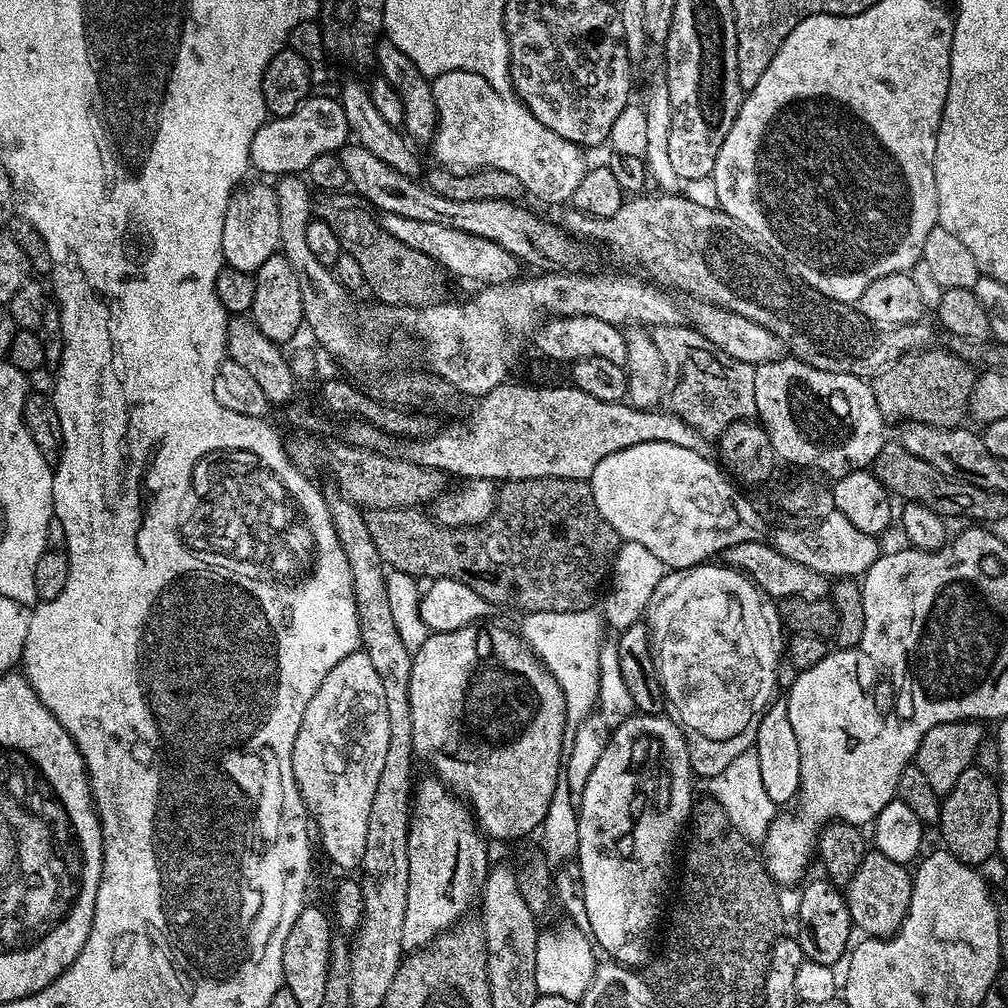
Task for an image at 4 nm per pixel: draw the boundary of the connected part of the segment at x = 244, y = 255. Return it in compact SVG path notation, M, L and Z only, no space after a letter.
M260 182L239 185L225 203L222 252L225 265L254 274L267 258L277 253L280 240L280 214L275 189Z

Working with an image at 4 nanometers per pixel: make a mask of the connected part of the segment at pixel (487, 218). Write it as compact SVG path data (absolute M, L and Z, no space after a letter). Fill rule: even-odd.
M348 142L338 152L338 159L342 167L346 170L350 181L350 188L355 195L359 196L361 201L367 202L377 213L380 214L398 214L399 217L418 219L423 222L434 222L434 224L449 227L452 230L464 231L466 234L476 235L478 238L489 239L490 242L497 243L502 250L508 251L514 256L521 265L533 264L536 270L555 270L558 272L584 272L592 264L592 250L589 243L572 237L570 233L565 232L559 223L551 224L548 220L522 208L519 203L510 200L499 200L498 198L482 198L474 202L458 202L438 194L433 188L429 188L427 183L419 179L398 174L394 166L386 166L382 158L370 154L360 144Z

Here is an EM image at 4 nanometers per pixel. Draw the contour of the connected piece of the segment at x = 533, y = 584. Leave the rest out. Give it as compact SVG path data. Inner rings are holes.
M551 476L501 483L493 511L486 520L468 527L441 527L431 515L423 516L420 512L423 511L419 507L414 507L370 508L363 513L365 529L369 531L381 561L388 568L390 566L396 572L405 572L408 576L404 576L408 578L428 576L429 581L457 579L470 586L474 593L481 595L491 606L509 604L512 608L521 608L520 612L524 614L591 609L609 579L622 543L619 534L599 513L591 486L586 480Z

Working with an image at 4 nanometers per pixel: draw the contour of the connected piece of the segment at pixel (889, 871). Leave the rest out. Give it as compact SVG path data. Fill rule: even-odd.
M875 850L865 851L862 862L846 885L850 918L859 931L860 928L864 931L865 937L887 938L900 929L906 910L910 910L912 877L913 873L905 865L894 862L894 858L886 858L886 854Z

